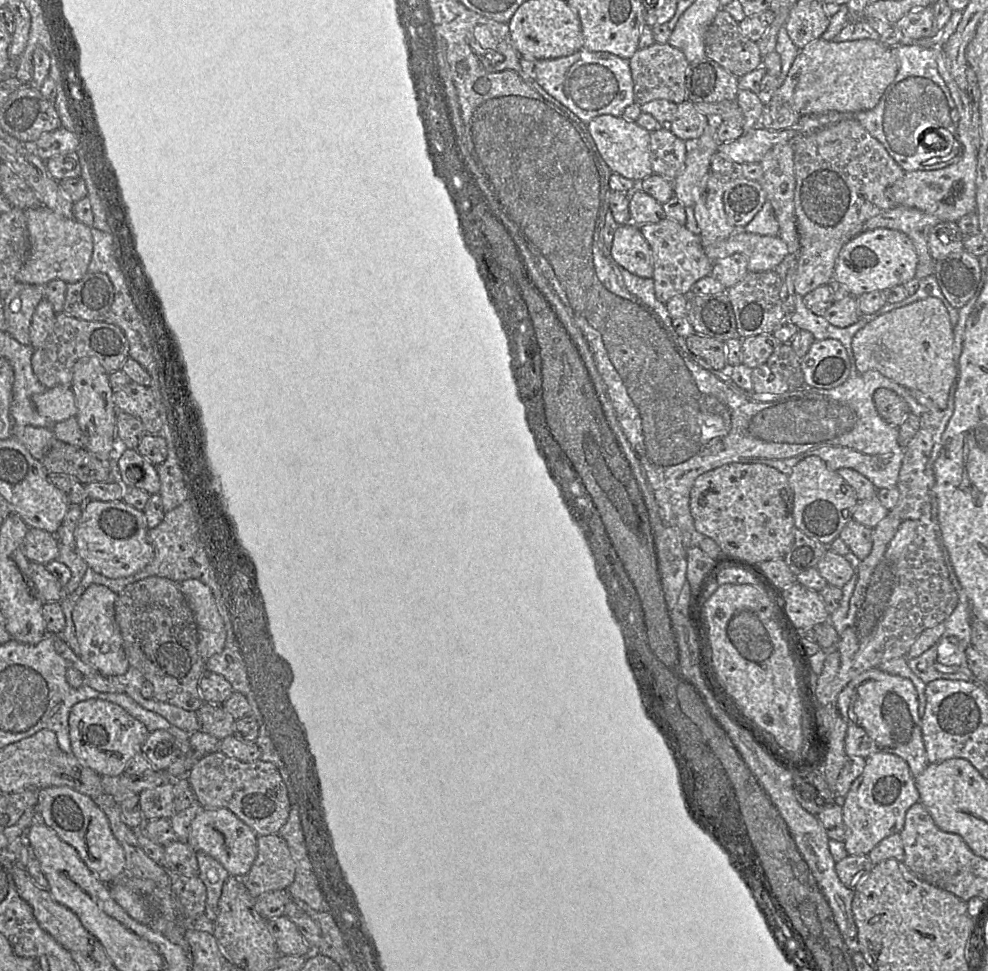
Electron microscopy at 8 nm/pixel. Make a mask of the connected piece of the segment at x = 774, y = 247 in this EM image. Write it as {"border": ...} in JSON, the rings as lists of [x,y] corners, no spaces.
{"border":[[[743,229],[737,230],[724,240],[716,241],[704,246],[704,252],[712,263],[726,258],[734,253],[744,254],[748,259],[748,272],[773,271],[776,266],[789,254],[787,244],[780,238],[779,235],[764,236],[749,233]]]}

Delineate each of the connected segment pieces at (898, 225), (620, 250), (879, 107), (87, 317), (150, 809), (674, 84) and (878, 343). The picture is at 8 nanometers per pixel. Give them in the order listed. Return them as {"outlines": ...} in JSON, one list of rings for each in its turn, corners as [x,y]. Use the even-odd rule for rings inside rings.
{"outlines":[[[[895,206],[870,218],[864,224],[864,231],[888,228],[905,233],[912,241],[918,256],[918,263],[932,263],[929,253],[928,236],[939,222],[932,215],[906,206]]],[[[635,224],[621,225],[616,229],[610,255],[617,265],[632,274],[642,278],[653,277],[651,248]]],[[[937,41],[932,48],[905,45],[891,47],[891,50],[898,60],[898,71],[873,109],[804,115],[791,128],[798,134],[810,133],[845,119],[855,119],[884,146],[905,172],[937,170],[955,163],[962,156],[959,113],[937,69]]],[[[87,272],[78,282],[67,285],[63,313],[84,321],[104,321],[114,300],[114,288],[103,273]]],[[[168,781],[139,794],[140,807],[145,821],[171,818],[174,814],[174,781]]],[[[654,43],[638,49],[629,59],[633,81],[634,101],[640,106],[657,99],[665,99],[676,104],[687,100],[685,76],[689,65],[683,52],[668,43]]],[[[927,297],[879,315],[861,328],[852,340],[853,368],[858,373],[876,370],[907,389],[921,391],[939,409],[945,410],[951,387],[958,378],[953,346],[954,330],[947,308],[940,299]]]]}

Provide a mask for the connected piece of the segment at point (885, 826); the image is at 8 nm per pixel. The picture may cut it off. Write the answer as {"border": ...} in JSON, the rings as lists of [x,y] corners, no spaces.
{"border":[[[882,752],[867,757],[862,774],[852,783],[842,804],[846,826],[843,843],[848,855],[867,855],[881,840],[900,833],[907,810],[917,802],[919,792],[915,777],[905,760],[895,754]]]}

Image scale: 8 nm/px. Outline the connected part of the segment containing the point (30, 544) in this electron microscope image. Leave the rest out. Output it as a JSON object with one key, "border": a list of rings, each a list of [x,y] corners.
{"border":[[[30,528],[25,536],[23,551],[29,562],[47,564],[57,560],[60,544],[55,534]]]}

